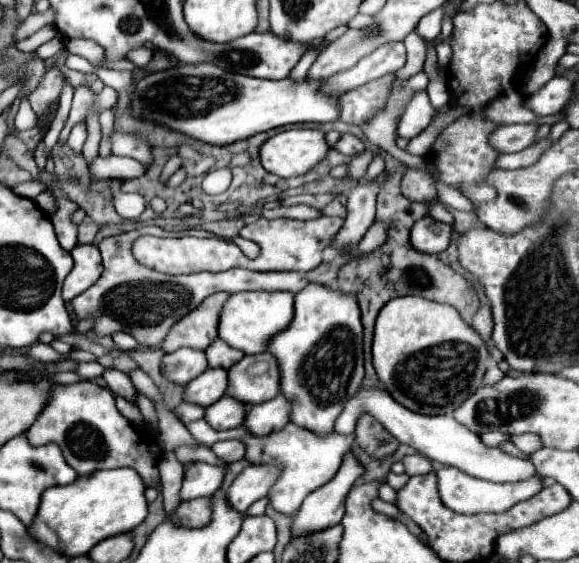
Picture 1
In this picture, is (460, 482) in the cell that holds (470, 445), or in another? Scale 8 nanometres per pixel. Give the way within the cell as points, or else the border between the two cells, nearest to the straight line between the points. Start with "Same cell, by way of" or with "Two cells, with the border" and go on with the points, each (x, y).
Two cells, with the border (440, 466), (455, 467), (472, 477), (476, 477), (476, 479), (492, 481), (492, 483), (517, 483), (537, 476)

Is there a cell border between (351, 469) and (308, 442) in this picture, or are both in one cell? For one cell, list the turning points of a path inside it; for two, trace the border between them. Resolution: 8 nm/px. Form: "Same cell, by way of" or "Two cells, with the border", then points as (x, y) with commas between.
Two cells, with the border (294, 516), (296, 516), (304, 499), (310, 493), (313, 493), (316, 489), (319, 489), (334, 478), (340, 465), (342, 465), (344, 455), (351, 452)

